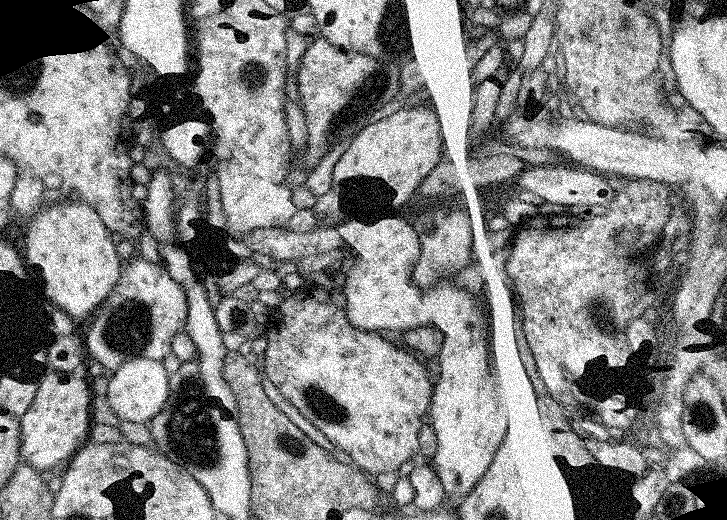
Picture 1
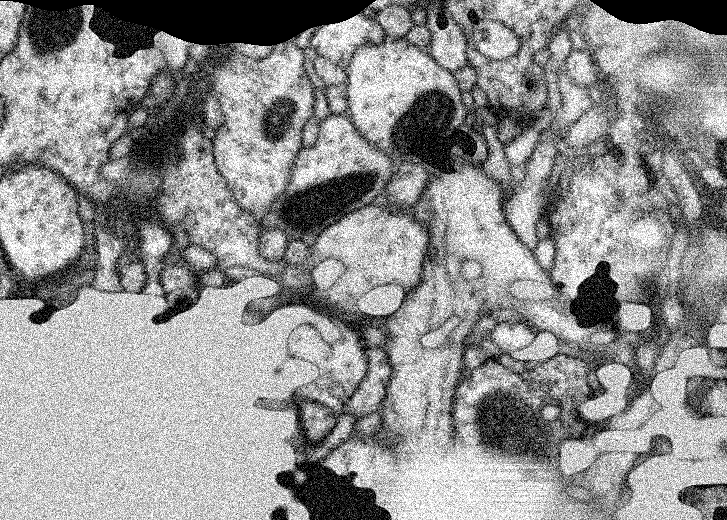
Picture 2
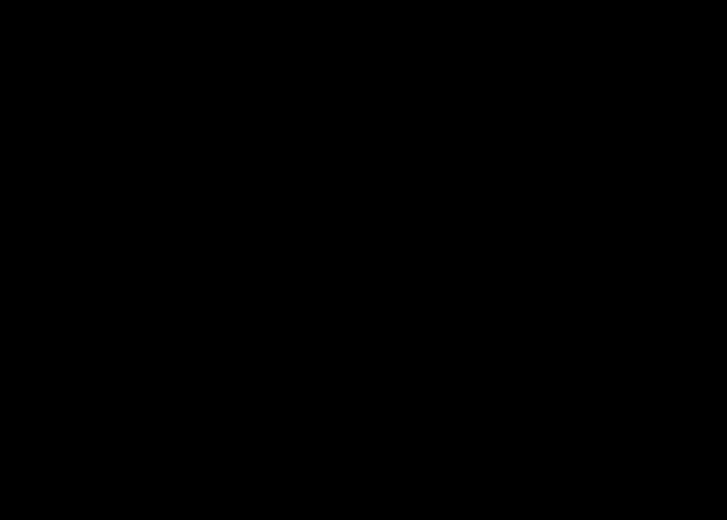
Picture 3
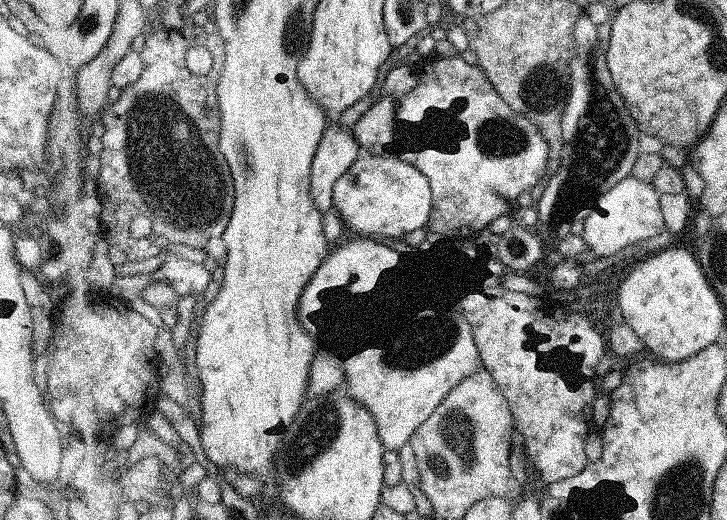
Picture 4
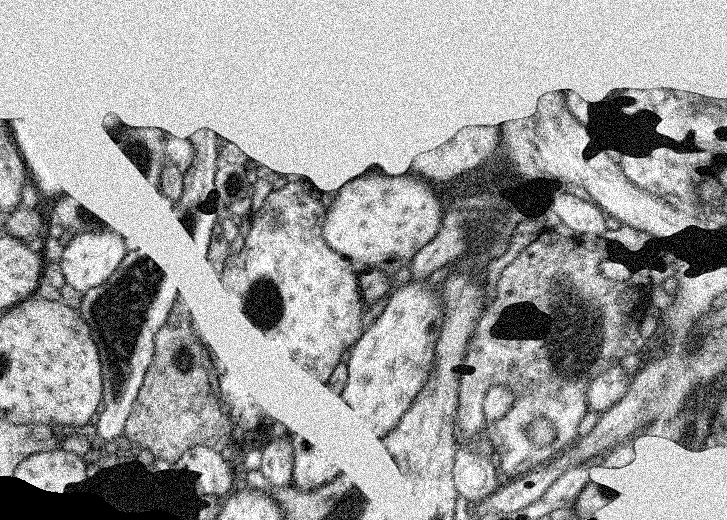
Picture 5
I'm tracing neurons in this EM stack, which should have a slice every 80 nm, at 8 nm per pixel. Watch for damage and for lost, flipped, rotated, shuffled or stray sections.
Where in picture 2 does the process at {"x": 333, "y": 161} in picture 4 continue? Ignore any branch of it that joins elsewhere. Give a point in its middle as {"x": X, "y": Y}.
{"x": 368, "y": 400}

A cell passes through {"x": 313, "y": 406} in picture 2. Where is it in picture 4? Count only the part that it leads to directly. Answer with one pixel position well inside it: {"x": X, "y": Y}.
{"x": 373, "y": 130}

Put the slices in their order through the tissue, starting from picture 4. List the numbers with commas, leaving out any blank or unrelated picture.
4, 2, 5, 1

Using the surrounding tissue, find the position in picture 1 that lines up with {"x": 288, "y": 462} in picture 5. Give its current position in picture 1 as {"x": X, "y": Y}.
{"x": 434, "y": 489}

